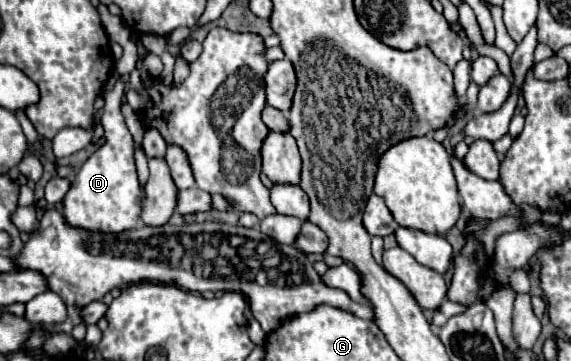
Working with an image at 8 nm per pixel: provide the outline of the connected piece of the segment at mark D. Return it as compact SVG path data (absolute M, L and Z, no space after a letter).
M118 82L114 90L110 90L104 100L104 144L82 164L76 172L72 186L64 198L64 218L72 226L80 226L86 230L102 230L102 232L122 232L138 226L140 216L140 180L134 164L134 148L132 136L124 124L120 114L120 102L124 96L124 84Z

